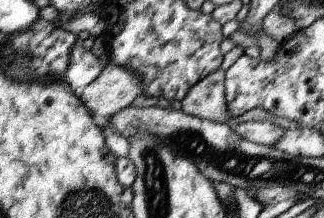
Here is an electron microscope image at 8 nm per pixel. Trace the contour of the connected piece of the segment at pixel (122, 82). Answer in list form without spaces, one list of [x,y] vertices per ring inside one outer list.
[[[112,62],[106,65],[95,81],[76,92],[99,128],[106,118],[131,106],[134,99],[142,93],[141,77],[135,71]]]

